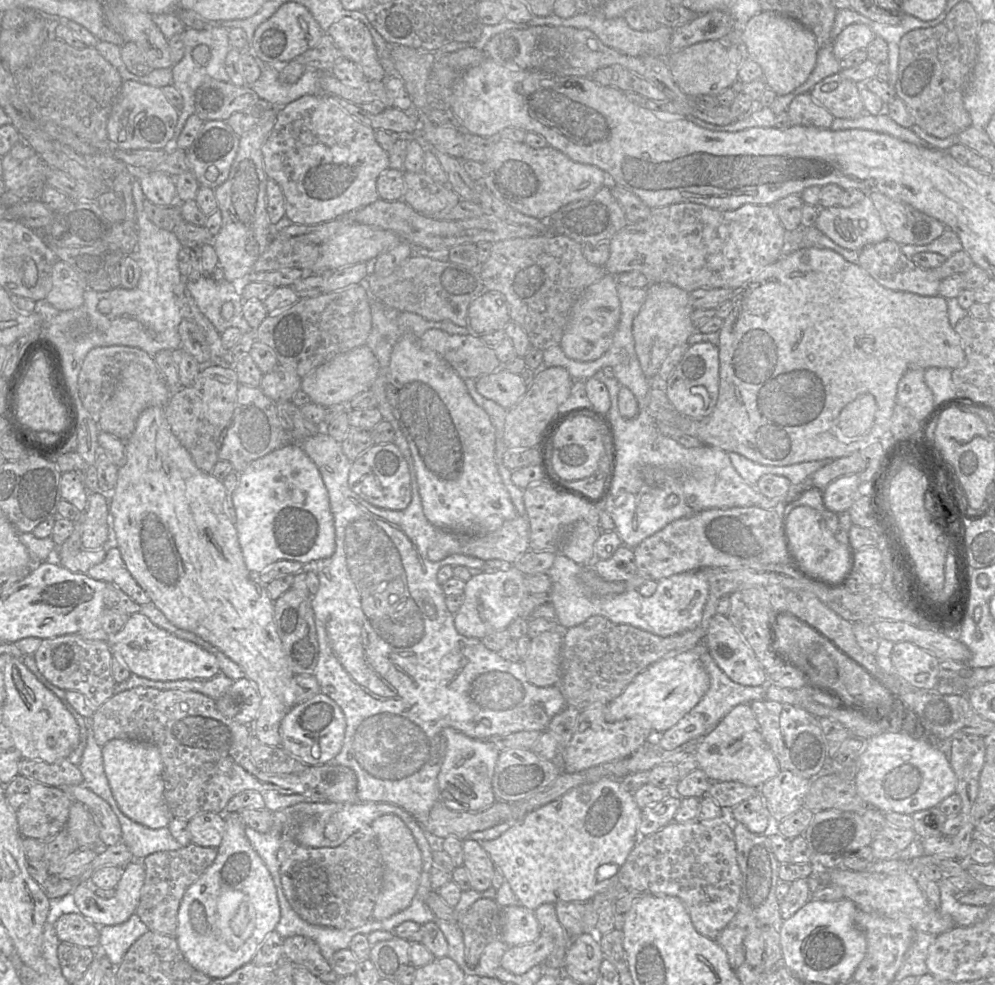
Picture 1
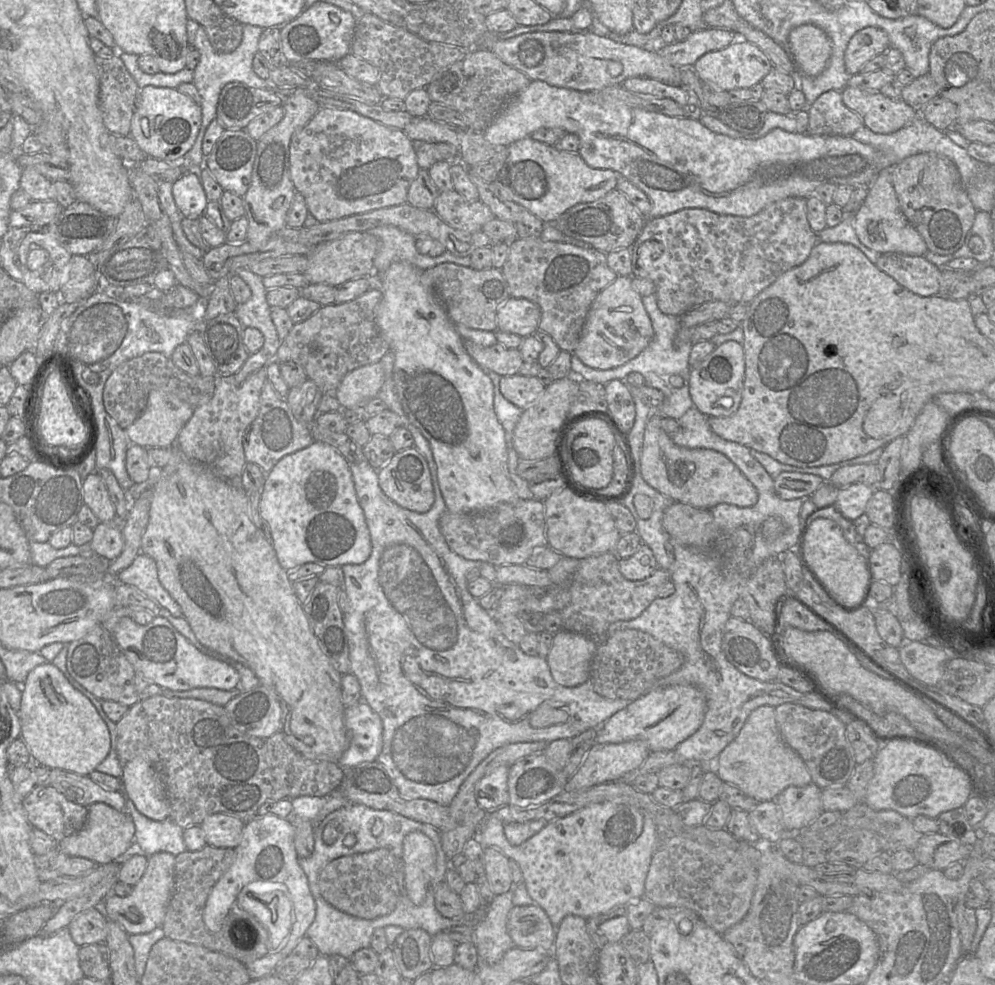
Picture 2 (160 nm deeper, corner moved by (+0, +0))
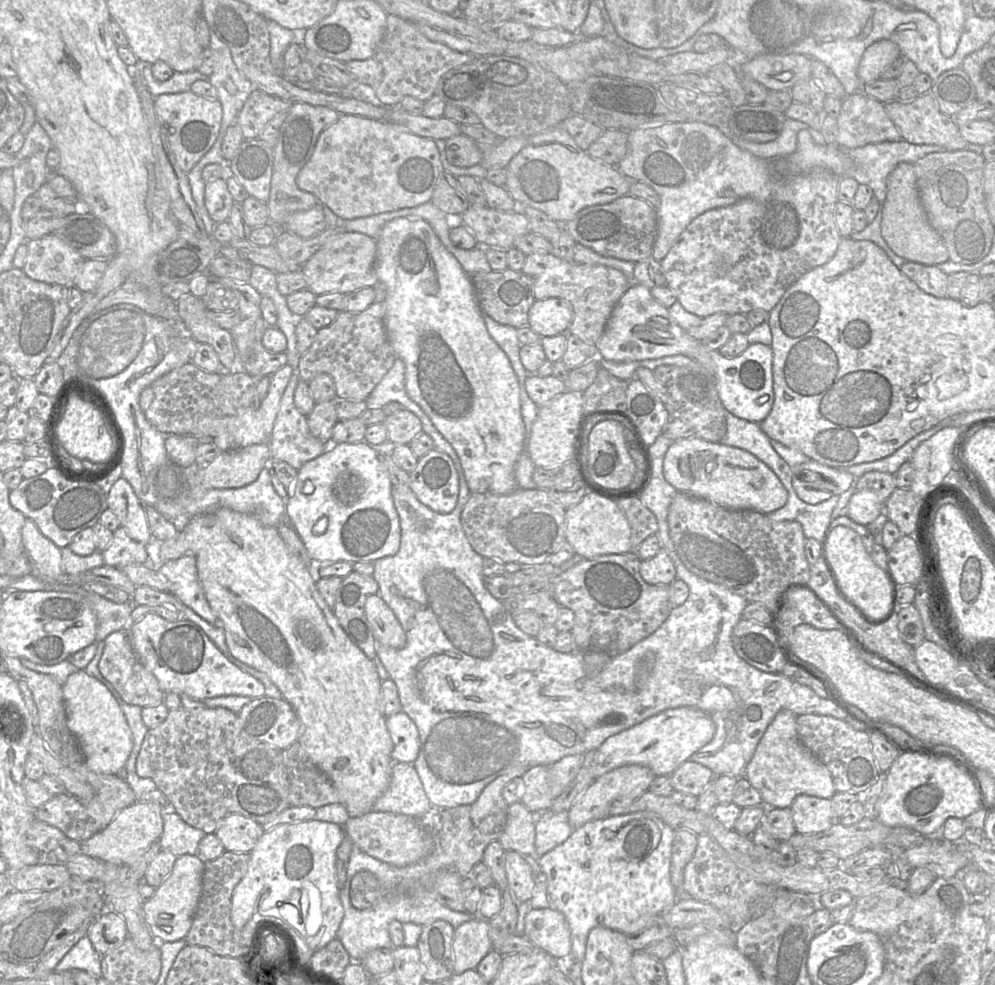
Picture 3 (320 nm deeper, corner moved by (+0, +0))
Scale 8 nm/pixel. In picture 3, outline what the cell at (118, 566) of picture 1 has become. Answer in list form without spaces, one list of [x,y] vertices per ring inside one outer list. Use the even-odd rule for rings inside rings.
[[[185,555],[176,560],[157,562],[156,569],[170,582],[171,594],[207,622],[219,625],[200,583],[194,556]]]

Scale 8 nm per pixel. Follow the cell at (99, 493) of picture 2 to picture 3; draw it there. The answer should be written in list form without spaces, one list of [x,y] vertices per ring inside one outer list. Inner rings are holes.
[[[120,477],[112,485],[107,494],[107,505],[131,539],[147,546],[155,544],[144,504],[124,478]]]

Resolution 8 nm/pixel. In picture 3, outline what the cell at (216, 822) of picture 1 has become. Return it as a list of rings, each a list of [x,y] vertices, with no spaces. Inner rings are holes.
[[[231,813],[220,822],[214,834],[226,851],[250,853],[264,832],[265,829],[260,823]]]

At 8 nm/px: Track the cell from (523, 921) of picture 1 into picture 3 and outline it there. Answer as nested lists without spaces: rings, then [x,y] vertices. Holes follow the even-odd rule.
[[[555,908],[529,909],[524,917],[524,937],[553,959],[570,959],[569,925]]]

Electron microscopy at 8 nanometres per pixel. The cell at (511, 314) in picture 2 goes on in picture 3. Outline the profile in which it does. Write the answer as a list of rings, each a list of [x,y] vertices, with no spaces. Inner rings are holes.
[[[562,298],[535,300],[528,312],[528,327],[541,337],[567,334],[573,319],[572,304]]]

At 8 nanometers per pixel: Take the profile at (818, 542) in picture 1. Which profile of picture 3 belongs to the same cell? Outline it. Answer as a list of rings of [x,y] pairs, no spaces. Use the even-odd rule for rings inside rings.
[[[844,526],[828,529],[823,542],[823,555],[840,593],[850,599],[867,617],[878,622],[886,621],[895,606],[896,584],[888,571],[874,563],[860,536]]]

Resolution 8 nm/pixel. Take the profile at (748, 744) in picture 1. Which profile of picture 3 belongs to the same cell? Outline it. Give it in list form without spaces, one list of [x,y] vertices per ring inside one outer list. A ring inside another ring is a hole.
[[[788,710],[778,712],[767,727],[745,768],[744,778],[760,792],[763,804],[768,807],[790,808],[798,795],[831,799],[836,793],[830,771],[802,744],[797,733],[796,715]]]

